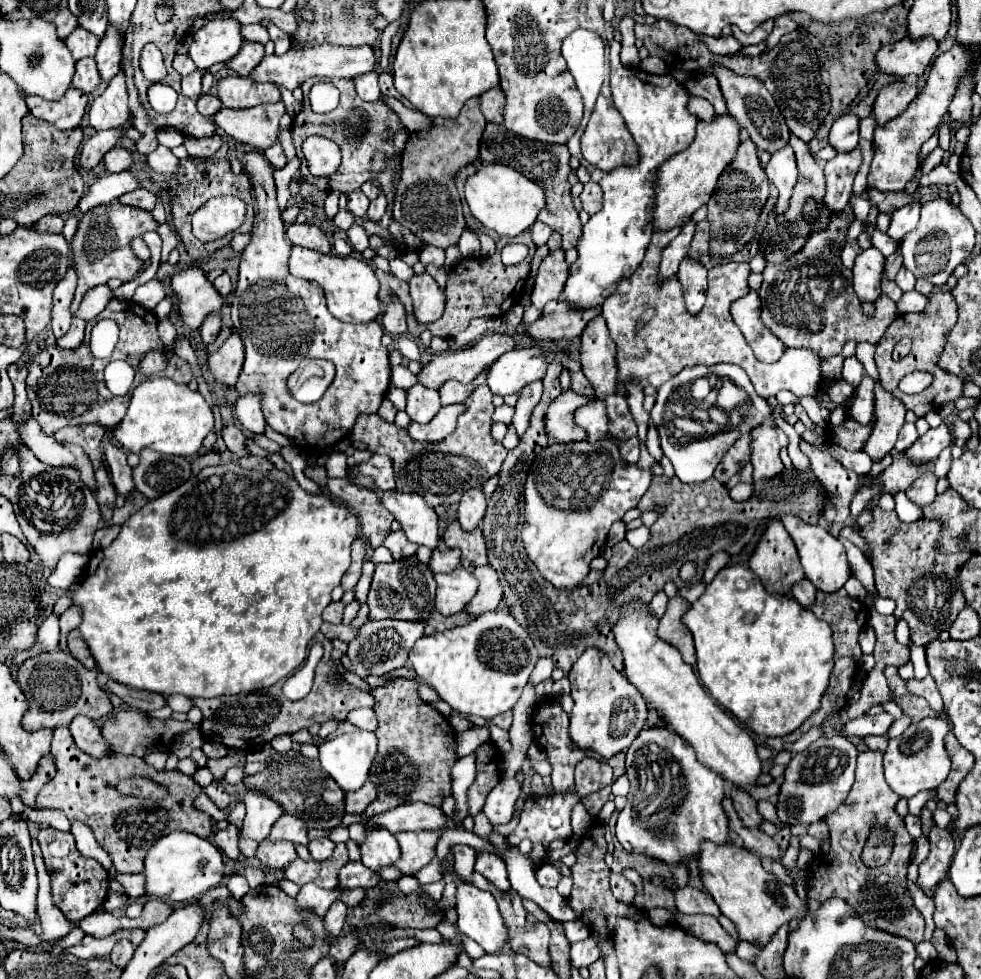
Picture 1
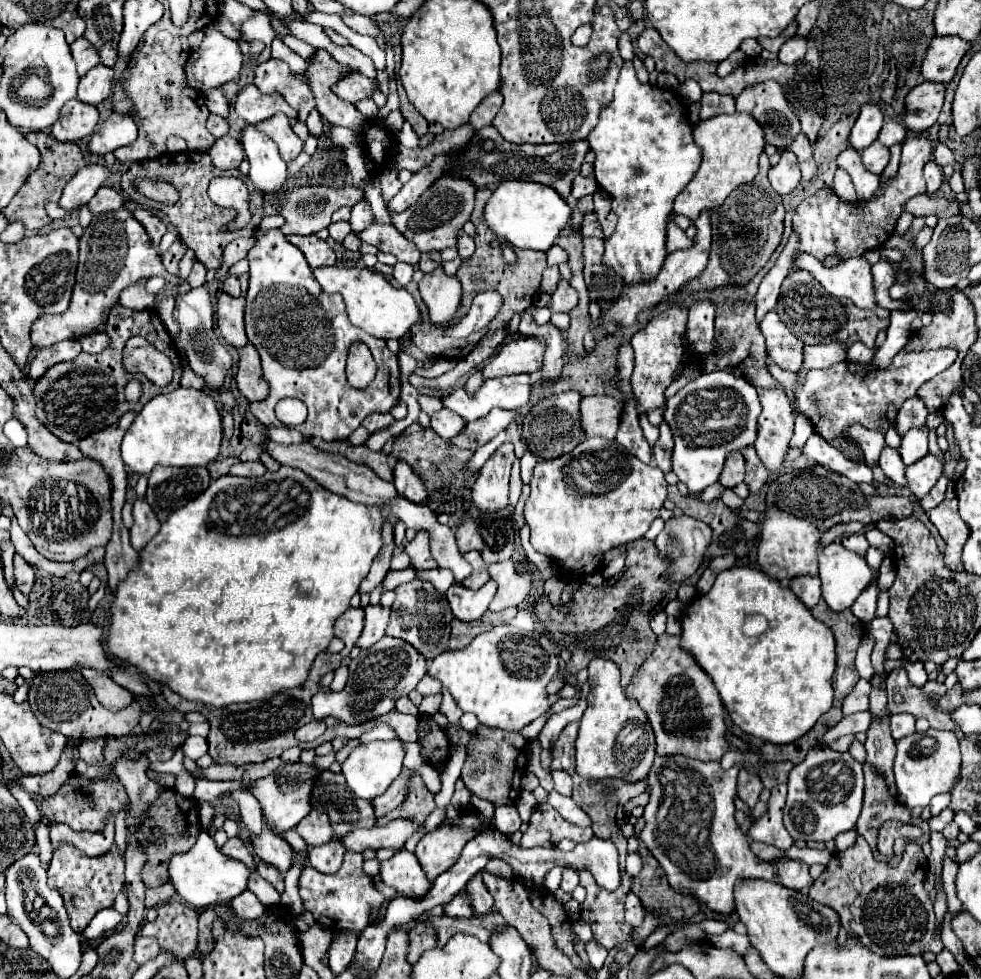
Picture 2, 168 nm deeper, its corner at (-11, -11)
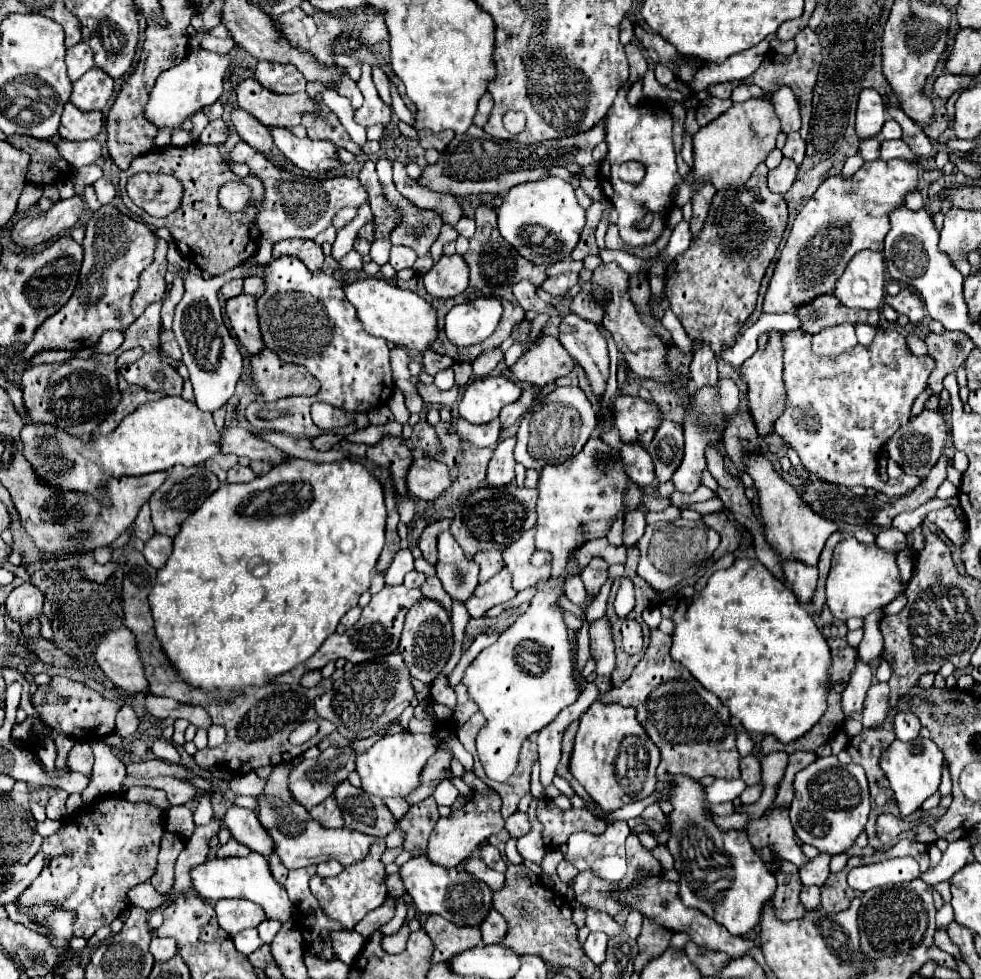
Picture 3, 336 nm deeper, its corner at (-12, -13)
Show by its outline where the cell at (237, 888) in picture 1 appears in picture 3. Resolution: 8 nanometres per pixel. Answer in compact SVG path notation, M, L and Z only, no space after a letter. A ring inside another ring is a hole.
M220 899L214 907L218 915L218 923L228 935L236 935L242 929L256 927L266 919L264 911L256 907L256 903L248 903L244 899Z

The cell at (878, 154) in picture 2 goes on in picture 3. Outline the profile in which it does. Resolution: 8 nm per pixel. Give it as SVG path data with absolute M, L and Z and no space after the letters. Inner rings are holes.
M882 139L880 159L882 159L882 161L904 159L904 161L910 161L910 163L918 163L918 161L920 161L920 157L918 157L902 139L896 139L896 141L886 141L886 139Z

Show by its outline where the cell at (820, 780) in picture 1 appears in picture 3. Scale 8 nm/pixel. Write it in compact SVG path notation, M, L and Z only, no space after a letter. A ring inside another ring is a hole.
M830 755L830 757L818 757L806 769L796 773L794 801L790 807L790 821L792 821L794 831L802 839L802 843L814 845L818 851L828 853L828 855L844 853L848 847L854 845L856 837L864 831L864 825L868 821L868 813L870 813L870 791L868 791L866 773L860 765L856 765L856 763L842 765L834 755Z

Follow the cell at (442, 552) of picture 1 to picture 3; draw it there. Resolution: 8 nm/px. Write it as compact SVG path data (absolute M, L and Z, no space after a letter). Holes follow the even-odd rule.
M494 549L494 551L480 551L474 557L474 561L480 565L480 583L486 583L490 577L494 577L504 567L502 551L498 551L498 549Z

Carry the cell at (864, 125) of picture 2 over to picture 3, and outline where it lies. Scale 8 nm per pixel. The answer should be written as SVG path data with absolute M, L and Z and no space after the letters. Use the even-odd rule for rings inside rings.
M862 89L856 109L856 133L860 139L868 139L880 133L886 121L884 99L874 89Z

